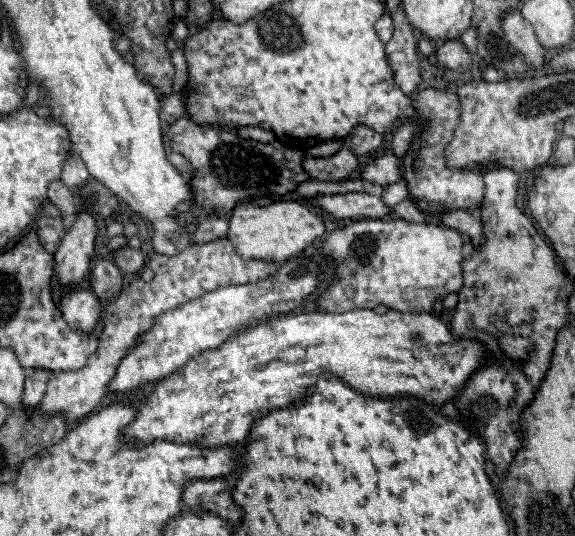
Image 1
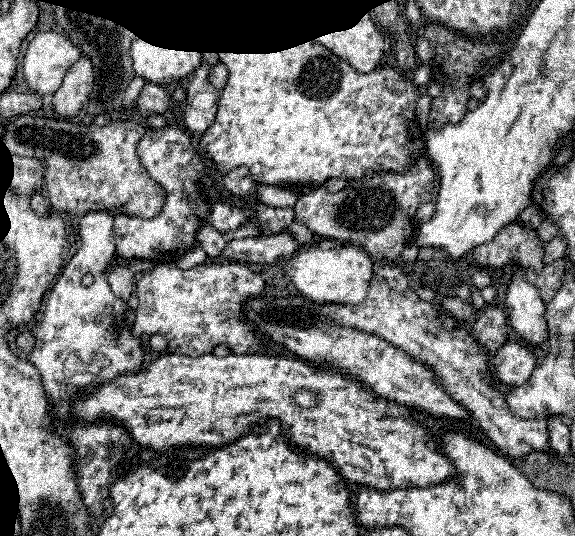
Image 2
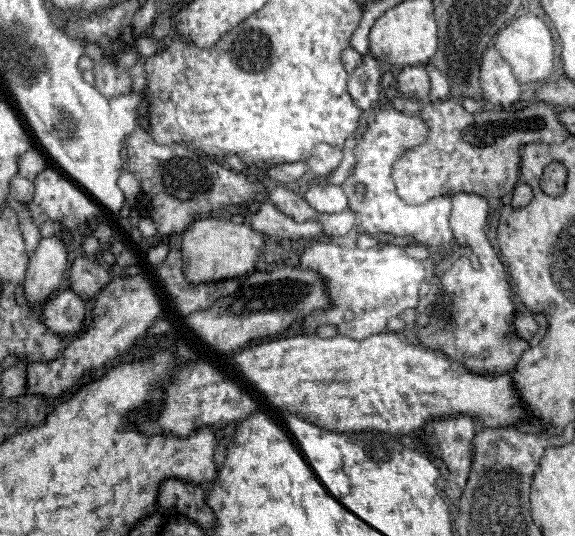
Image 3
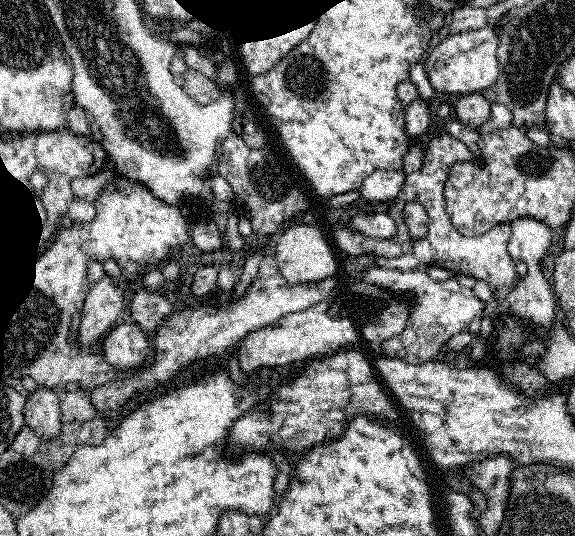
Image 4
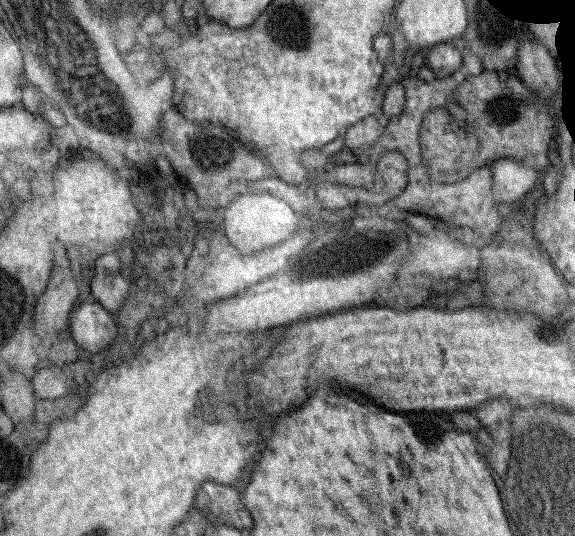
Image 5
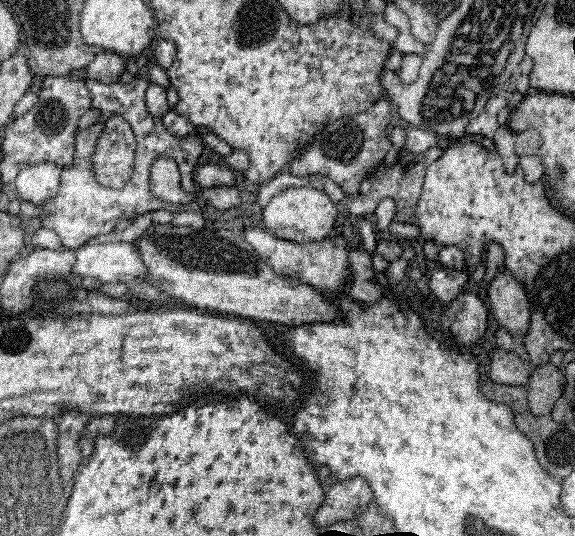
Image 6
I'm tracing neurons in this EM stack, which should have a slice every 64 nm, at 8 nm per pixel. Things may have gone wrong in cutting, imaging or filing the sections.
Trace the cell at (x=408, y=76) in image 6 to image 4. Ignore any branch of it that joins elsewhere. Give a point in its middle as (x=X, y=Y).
(x=204, y=91)

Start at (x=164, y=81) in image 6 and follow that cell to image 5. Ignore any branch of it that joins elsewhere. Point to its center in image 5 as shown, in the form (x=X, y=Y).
(x=400, y=44)

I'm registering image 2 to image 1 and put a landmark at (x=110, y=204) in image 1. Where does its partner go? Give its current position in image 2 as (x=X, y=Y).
(x=489, y=252)

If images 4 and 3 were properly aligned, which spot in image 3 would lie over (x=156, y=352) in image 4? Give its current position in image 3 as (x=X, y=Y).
(x=97, y=321)

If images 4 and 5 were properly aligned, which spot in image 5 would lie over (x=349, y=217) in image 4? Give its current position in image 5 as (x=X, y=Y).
(x=335, y=167)

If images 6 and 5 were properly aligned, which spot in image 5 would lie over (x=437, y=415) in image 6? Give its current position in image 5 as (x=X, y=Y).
(x=127, y=424)

